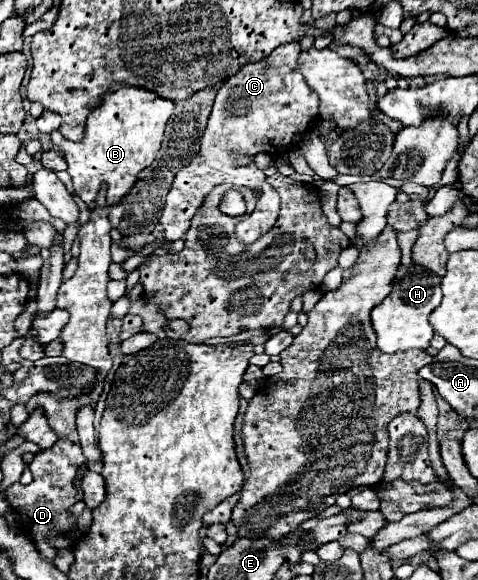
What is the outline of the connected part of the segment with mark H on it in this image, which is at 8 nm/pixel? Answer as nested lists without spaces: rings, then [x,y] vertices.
[[[416,264],[408,268],[400,266],[392,292],[372,310],[372,328],[378,336],[378,348],[384,352],[428,348],[434,336],[428,316],[440,304],[440,300],[442,300],[442,290],[440,290],[440,278],[436,274]]]

